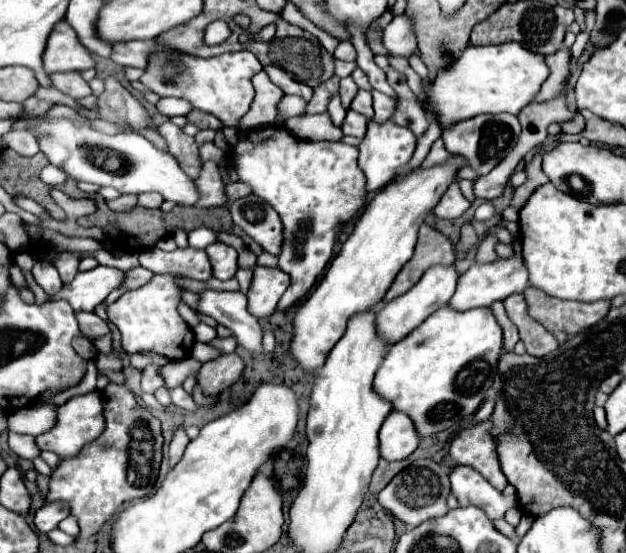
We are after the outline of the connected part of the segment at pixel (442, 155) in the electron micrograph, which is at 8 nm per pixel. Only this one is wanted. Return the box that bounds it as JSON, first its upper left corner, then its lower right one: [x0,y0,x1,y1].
[422,139,450,167]

